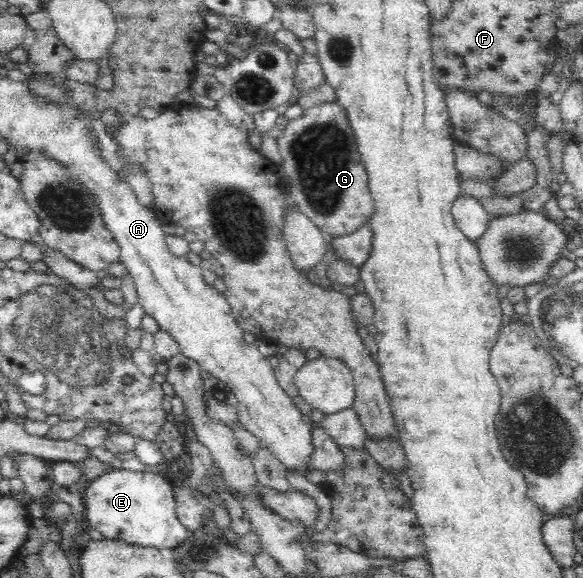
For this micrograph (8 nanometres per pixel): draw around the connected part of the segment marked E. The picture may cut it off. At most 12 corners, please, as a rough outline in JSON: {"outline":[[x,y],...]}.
{"outline":[[108,469],[83,496],[105,538],[175,548],[174,483]]}

